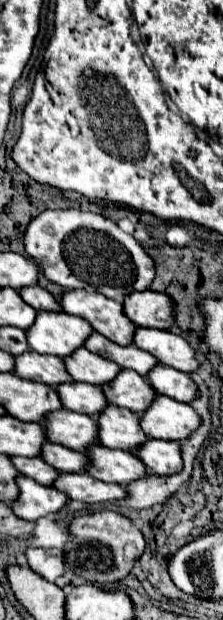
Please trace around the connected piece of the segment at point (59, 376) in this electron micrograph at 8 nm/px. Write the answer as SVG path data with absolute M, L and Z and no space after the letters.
M34 351L22 353L16 357L16 375L30 381L40 381L50 387L58 387L62 383L74 383L70 373L66 373L64 359L46 357Z

